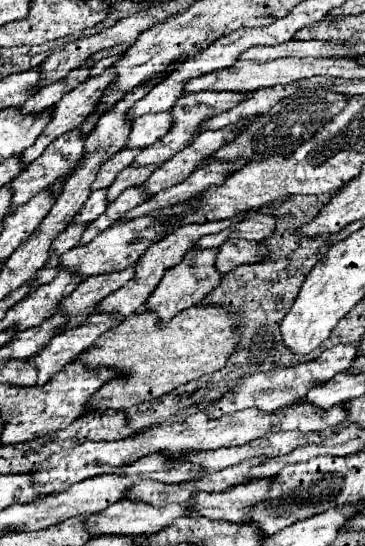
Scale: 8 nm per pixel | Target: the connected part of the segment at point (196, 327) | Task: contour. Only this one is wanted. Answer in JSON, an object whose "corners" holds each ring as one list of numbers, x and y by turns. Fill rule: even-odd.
{"corners":[[196,305,186,309,166,323,166,327,156,325,156,315,150,311,132,313,120,325,100,335,88,351,76,357,90,369,106,367,122,371,120,377,110,379,94,393,94,401,88,401,88,409,128,409,170,393,182,383,214,373,224,367,228,355,236,349,236,339,238,333,234,331,234,319,230,319,218,305]]}

